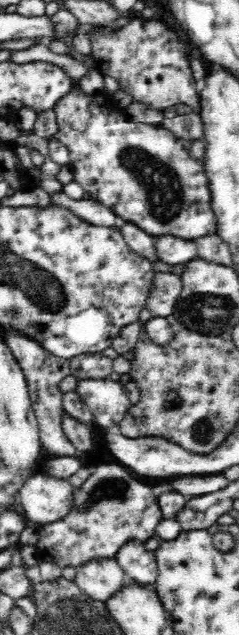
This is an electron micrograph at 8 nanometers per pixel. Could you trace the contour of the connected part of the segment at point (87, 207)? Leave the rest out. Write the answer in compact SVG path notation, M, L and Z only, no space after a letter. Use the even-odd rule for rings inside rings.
M63 190L54 192L51 196L51 203L64 207L72 211L77 217L80 217L87 223L93 225L102 225L103 227L115 227L120 224L119 217L105 205L91 198L73 200L63 192Z

